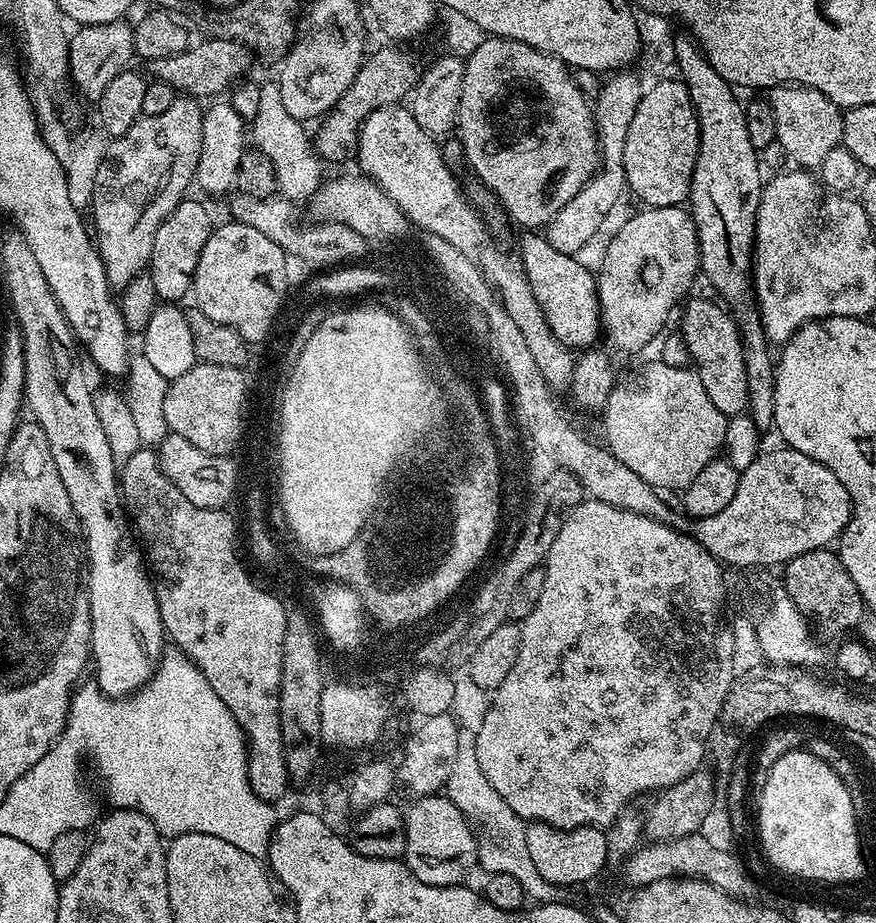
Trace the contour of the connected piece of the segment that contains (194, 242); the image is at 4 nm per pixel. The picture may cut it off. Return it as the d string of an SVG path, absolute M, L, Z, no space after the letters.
M192 199L181 200L178 207L162 222L162 226L158 226L158 234L154 234L150 275L157 297L164 302L180 302L184 295L187 297L191 293L192 279L198 270L198 258L202 258L202 246L206 246L214 227L211 214L198 201Z

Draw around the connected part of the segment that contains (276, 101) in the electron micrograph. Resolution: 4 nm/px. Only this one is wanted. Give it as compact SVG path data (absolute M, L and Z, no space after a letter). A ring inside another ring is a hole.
M261 83L258 114L250 121L250 140L259 152L266 154L274 165L277 175L278 192L281 197L293 202L307 201L320 188L322 161L316 154L310 132L299 120L290 118L286 106L282 106L282 94L279 83Z

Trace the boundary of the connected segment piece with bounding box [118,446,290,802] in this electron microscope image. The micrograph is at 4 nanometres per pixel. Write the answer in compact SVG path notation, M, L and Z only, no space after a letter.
M148 446L137 449L129 454L125 464L123 461L118 472L118 487L126 515L154 577L156 601L167 639L171 643L173 640L176 643L173 645L194 661L198 670L202 670L214 694L222 698L226 710L230 710L244 732L248 749L248 781L254 794L276 802L290 788L280 729L282 638L286 634L288 617L285 601L275 591L259 588L244 569L236 553L236 524L228 510L194 506L194 502L189 502L182 490L166 478L160 468L159 455Z

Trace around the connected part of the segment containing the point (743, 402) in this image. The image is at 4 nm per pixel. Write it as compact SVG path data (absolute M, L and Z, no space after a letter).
M689 299L678 332L683 337L691 363L699 373L706 395L727 418L747 409L746 367L743 362L741 329L715 304L715 299Z

